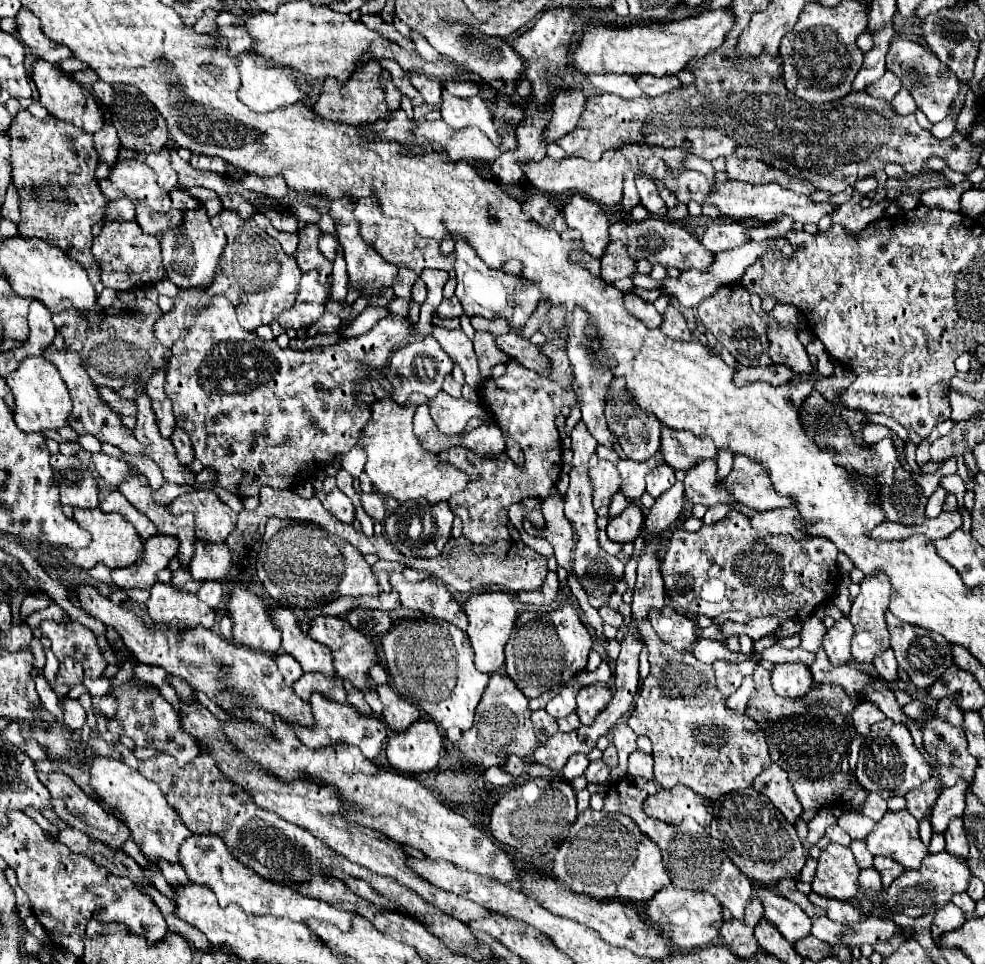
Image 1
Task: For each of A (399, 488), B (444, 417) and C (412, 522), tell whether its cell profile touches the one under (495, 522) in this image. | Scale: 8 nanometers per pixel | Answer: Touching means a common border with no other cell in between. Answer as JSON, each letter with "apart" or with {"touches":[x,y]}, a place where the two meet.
{"A":{"touches":[458,469]},"B":{"touches":[485,408]},"C":{"touches":[450,508]}}

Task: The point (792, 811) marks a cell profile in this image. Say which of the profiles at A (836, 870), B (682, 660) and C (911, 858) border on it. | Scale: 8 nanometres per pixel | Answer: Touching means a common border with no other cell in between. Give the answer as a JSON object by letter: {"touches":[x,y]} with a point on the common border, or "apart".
{"A":"apart","B":{"touches":[759,773]},"C":"apart"}

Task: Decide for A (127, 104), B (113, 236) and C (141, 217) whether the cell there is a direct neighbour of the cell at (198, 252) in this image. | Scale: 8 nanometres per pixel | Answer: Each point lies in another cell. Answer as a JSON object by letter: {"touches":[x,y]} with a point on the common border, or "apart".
{"A":"apart","B":{"touches":[161,257]},"C":{"touches":[174,227]}}

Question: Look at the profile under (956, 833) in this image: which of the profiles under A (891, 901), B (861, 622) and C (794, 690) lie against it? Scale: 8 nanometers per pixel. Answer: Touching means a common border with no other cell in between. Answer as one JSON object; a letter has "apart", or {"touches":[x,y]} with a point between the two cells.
{"A":{"touches":[954,854]},"B":"apart","C":"apart"}

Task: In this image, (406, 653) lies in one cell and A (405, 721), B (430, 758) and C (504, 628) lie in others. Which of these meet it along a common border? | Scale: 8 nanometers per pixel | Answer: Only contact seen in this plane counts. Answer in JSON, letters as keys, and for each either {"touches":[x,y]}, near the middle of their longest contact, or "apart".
{"A":{"touches":[408,702]},"B":{"touches":[434,723]},"C":{"touches":[473,655]}}

